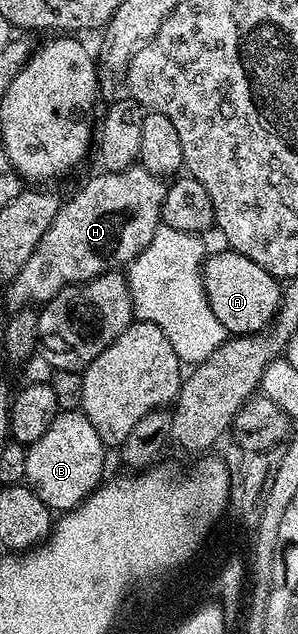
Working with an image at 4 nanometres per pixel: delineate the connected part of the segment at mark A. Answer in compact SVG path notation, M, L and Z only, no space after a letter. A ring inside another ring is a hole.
M224 250L206 255L201 265L201 277L207 294L207 302L211 302L211 310L215 310L215 318L223 322L226 333L234 336L249 336L252 332L261 332L272 323L281 305L282 285L277 277L267 274L263 266L255 266L251 258L243 258L243 254L232 250Z

